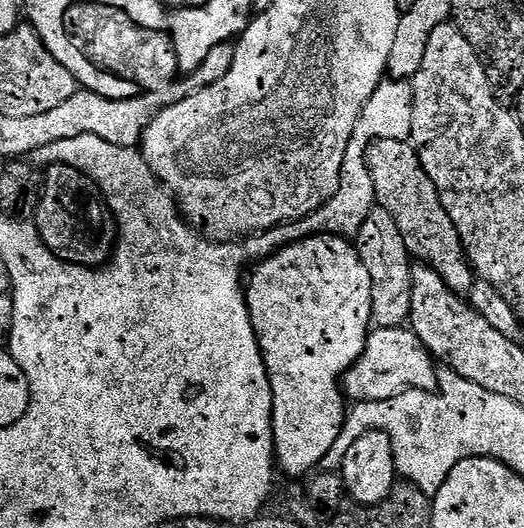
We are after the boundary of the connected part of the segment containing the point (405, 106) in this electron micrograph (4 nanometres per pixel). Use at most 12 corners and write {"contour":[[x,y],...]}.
{"contour":[[386,78],[347,148],[345,184],[286,241],[356,237],[377,204],[369,149],[409,140],[413,85]]}

